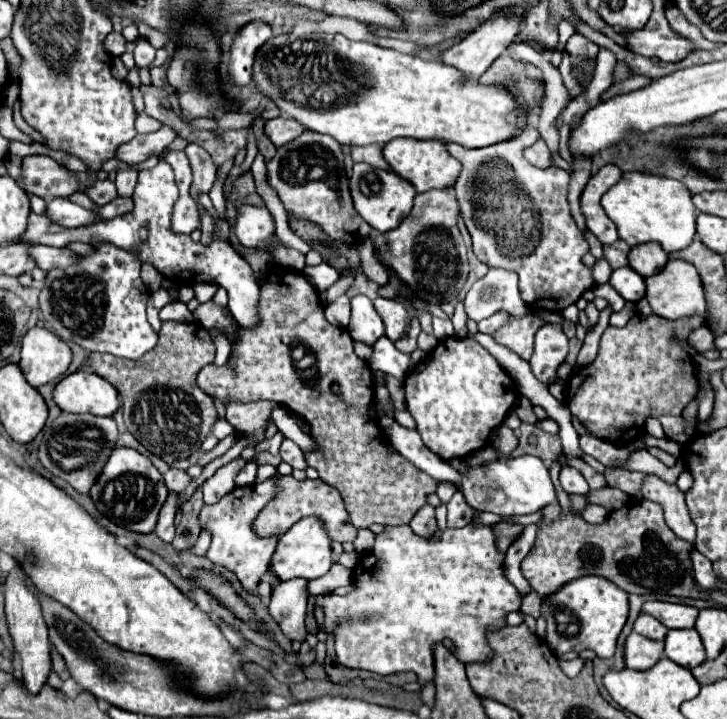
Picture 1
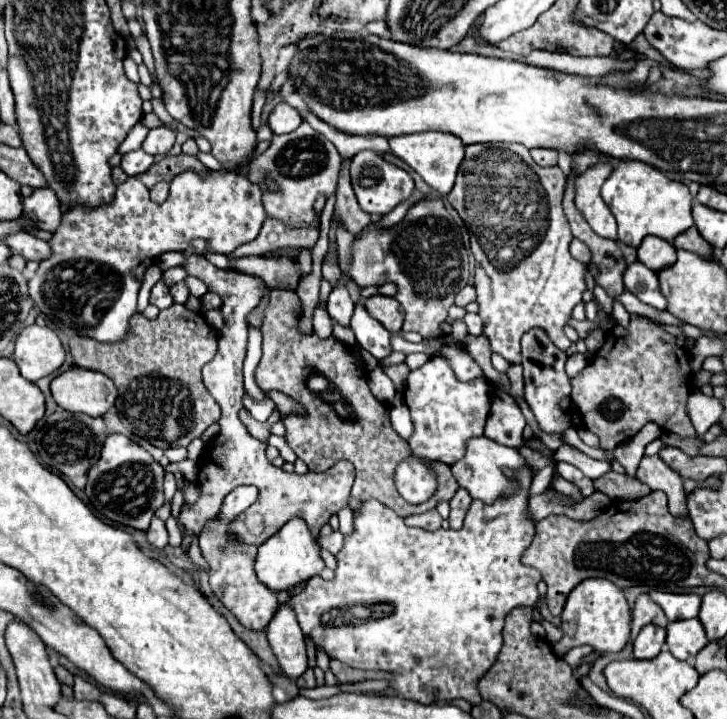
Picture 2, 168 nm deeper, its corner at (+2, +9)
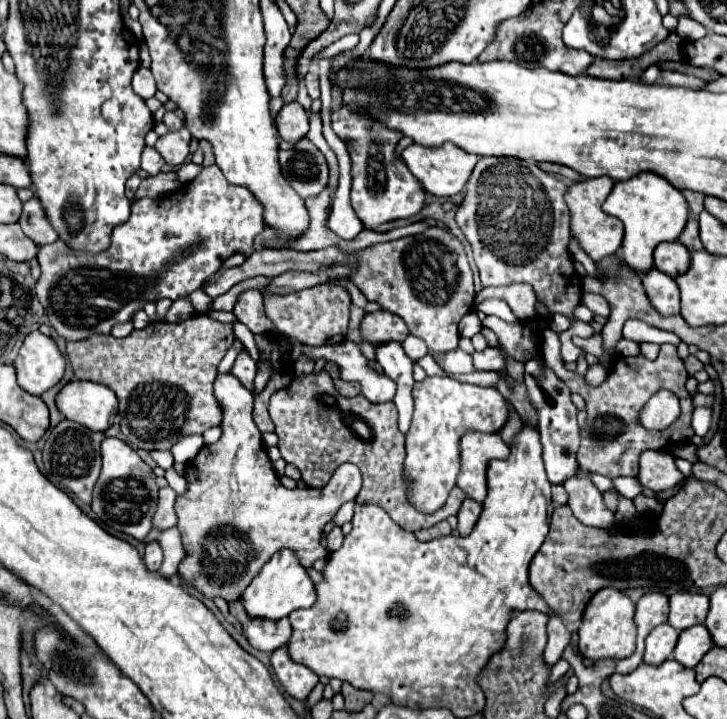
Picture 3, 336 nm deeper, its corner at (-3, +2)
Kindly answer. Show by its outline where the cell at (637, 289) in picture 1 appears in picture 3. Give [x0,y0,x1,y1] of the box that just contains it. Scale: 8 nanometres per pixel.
[643,269,679,317]

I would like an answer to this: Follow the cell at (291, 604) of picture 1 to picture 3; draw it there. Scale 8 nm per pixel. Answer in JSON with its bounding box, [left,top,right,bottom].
[271,647,319,701]

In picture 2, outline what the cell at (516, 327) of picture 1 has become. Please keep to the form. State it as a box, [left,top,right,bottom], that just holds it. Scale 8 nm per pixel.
[448,144,586,364]

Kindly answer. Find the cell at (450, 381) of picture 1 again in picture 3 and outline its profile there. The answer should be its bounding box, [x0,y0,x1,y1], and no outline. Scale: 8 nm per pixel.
[403,377,507,513]

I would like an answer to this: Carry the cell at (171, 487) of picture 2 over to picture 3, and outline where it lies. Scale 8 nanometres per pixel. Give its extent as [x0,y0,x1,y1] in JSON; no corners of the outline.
[153,487,177,529]

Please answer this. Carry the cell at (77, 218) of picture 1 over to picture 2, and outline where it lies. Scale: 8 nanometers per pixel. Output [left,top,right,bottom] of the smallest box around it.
[24,188,62,232]

